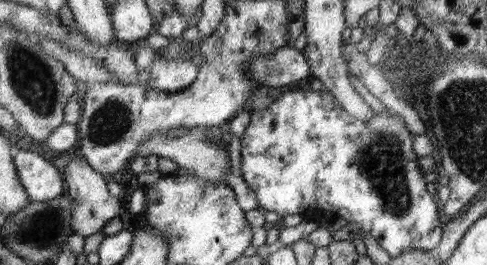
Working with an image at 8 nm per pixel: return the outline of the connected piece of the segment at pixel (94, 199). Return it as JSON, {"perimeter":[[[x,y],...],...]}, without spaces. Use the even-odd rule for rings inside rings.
{"perimeter":[[[84,156],[70,158],[64,166],[64,177],[67,178],[68,192],[73,198],[73,217],[71,224],[74,231],[87,237],[90,234],[101,232],[108,220],[116,218],[120,212],[120,201],[118,197],[112,196],[107,190],[107,180],[98,172],[94,171]]]}

